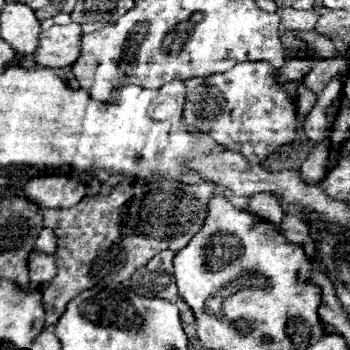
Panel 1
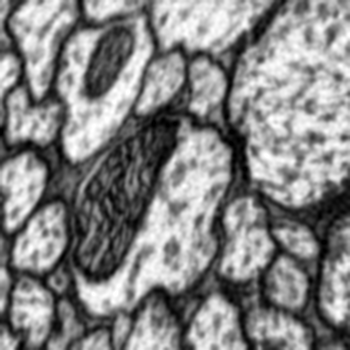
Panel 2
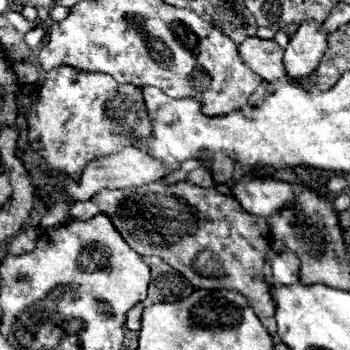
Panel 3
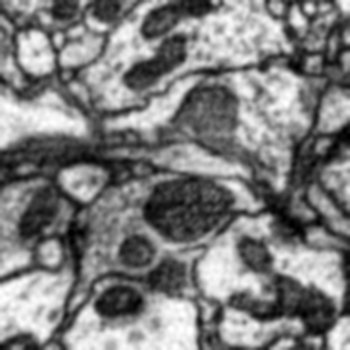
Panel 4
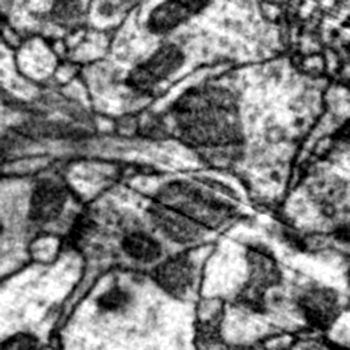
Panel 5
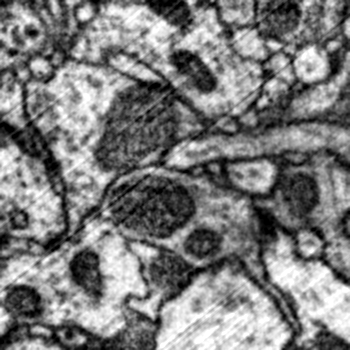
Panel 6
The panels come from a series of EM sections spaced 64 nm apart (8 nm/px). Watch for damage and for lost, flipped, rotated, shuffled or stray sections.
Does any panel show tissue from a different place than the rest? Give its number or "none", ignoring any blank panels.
2

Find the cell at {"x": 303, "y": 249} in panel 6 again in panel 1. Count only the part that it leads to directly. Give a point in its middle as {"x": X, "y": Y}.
{"x": 41, "y": 269}

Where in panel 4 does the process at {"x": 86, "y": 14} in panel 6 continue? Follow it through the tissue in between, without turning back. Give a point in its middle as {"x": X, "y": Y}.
{"x": 276, "y": 7}

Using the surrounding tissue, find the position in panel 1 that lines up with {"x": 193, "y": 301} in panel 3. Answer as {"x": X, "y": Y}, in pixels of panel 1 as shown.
{"x": 129, "y": 293}

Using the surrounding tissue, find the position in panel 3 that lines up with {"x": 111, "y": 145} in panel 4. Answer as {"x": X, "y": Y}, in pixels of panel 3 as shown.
{"x": 227, "y": 153}

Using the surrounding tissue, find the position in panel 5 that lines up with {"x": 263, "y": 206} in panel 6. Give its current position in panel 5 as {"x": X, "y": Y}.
{"x": 86, "y": 206}

